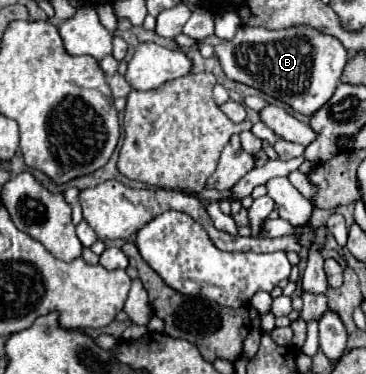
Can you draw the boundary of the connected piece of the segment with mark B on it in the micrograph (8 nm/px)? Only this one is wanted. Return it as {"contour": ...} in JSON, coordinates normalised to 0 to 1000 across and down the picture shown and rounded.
{"contour":[[[836,64],[770,80],[661,70],[634,107],[585,123],[585,134],[623,209],[694,230],[732,257],[781,273],[831,310],[858,305],[902,267],[929,219],[934,182],[951,166],[951,134],[923,102]]]}

